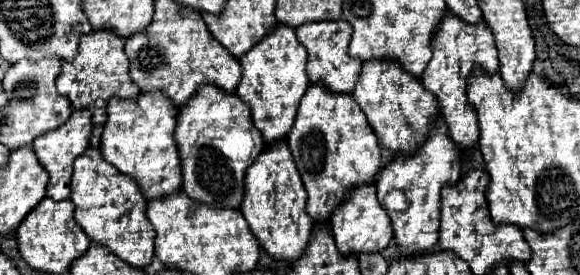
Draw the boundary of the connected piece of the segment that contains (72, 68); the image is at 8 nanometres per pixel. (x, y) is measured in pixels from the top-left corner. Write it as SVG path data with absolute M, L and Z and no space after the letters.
M93 31L85 35L79 43L79 53L73 61L61 65L57 77L57 91L71 101L73 109L91 109L93 125L101 125L107 119L107 103L111 97L135 99L139 97L139 87L129 77L129 59L123 51L125 39L117 37L113 31Z

